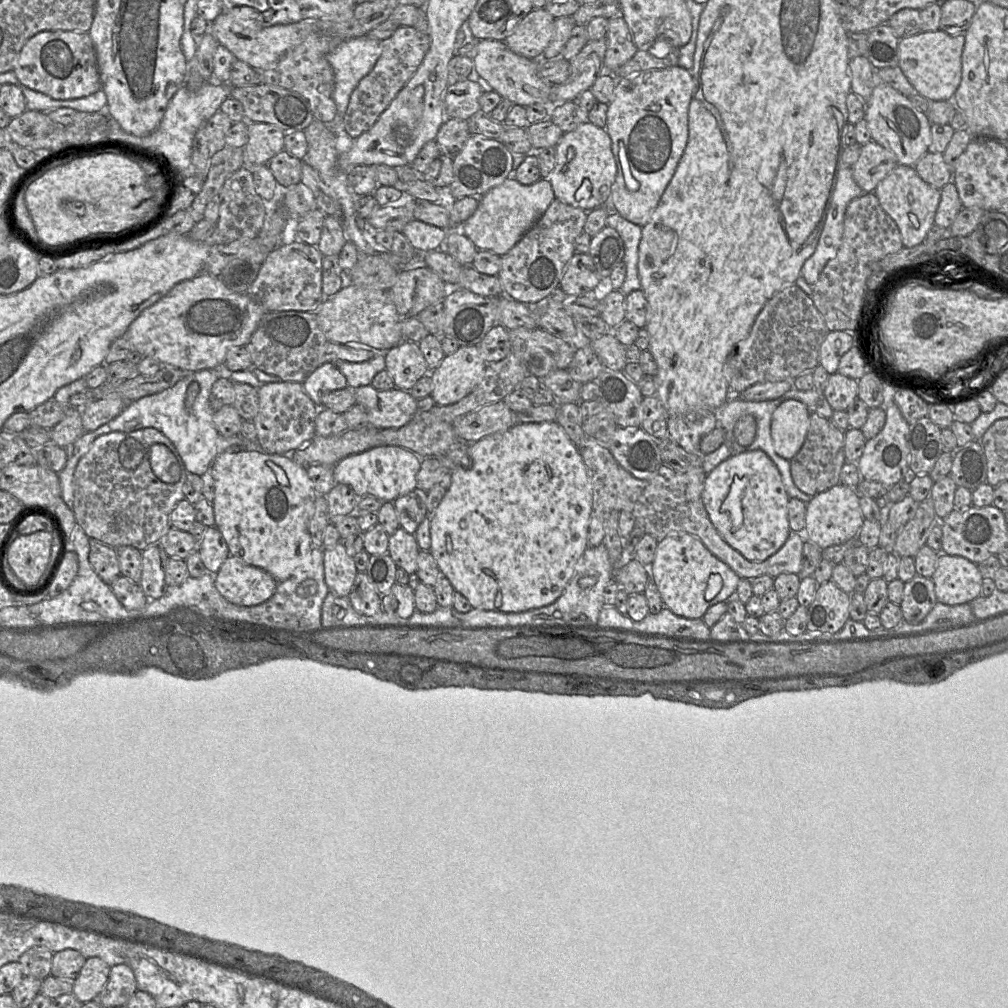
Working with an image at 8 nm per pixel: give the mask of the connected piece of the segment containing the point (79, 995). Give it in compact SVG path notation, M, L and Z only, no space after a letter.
M98 957L86 959L74 979L74 996L82 1003L94 1000L105 987L111 967Z

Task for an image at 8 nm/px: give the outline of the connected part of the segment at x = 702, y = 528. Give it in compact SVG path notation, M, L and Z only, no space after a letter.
M588 437L583 445L577 445L592 484L592 512L588 529L588 547L595 547L604 538L604 522L612 511L630 512L646 534L659 542L671 533L688 533L698 538L720 561L733 570L740 579L752 579L762 575L776 577L780 574L799 574L802 568L802 551L805 539L802 533L791 532L783 546L764 561L752 562L729 546L709 519L702 501L706 473L702 467L678 472L661 465L651 479L638 479L622 468L608 447Z

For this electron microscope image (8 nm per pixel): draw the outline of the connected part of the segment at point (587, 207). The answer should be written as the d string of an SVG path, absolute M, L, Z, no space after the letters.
M586 122L575 130L563 134L556 145L555 167L545 179L551 183L557 199L589 212L609 204L617 170L608 132L604 128Z

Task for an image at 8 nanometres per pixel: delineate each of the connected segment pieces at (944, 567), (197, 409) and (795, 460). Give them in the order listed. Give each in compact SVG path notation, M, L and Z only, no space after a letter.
M939 553L931 579L937 602L946 605L970 603L980 596L983 583L978 564L944 553Z
M223 368L203 369L190 372L174 386L149 396L127 402L123 411L115 418L94 431L85 431L73 443L64 447L67 453L65 467L58 472L61 486L61 498L72 509L74 497L74 472L80 458L86 454L93 441L110 432L132 432L142 428L155 428L162 432L175 446L186 470L189 473L203 475L213 460L227 448L235 445L247 445L251 441L239 434L224 437L213 424L214 410L209 403L213 384L224 375Z
M810 413L810 425L805 441L798 453L790 459L790 472L795 486L811 497L839 484L839 476L846 463L845 431L835 427L829 419Z

